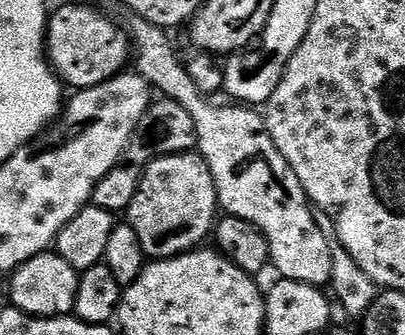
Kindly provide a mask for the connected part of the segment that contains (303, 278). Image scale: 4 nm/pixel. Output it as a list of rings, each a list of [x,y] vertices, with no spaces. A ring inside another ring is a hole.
[[[132,20],[129,40],[134,46],[133,69],[152,90],[160,89],[168,101],[181,103],[193,117],[195,144],[213,177],[219,208],[228,217],[253,223],[269,243],[270,264],[284,281],[320,287],[331,280],[332,242],[321,235],[307,193],[297,175],[277,151],[267,133],[267,123],[254,108],[214,109],[189,79],[187,66],[171,46],[172,34],[148,21]]]

